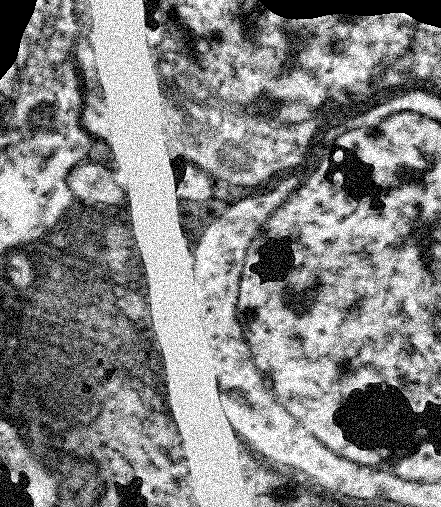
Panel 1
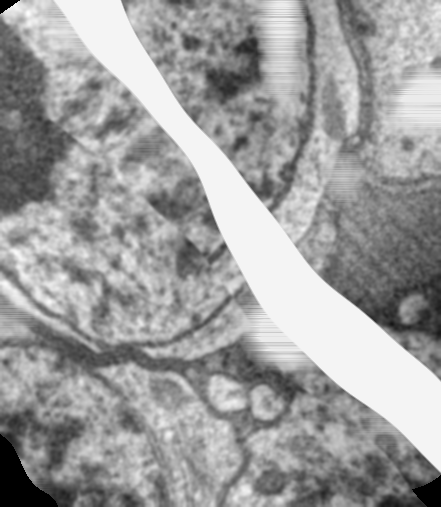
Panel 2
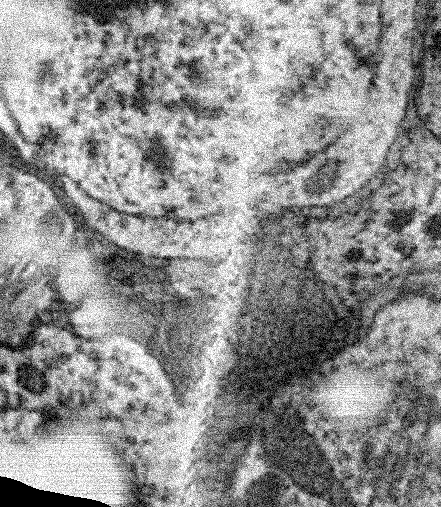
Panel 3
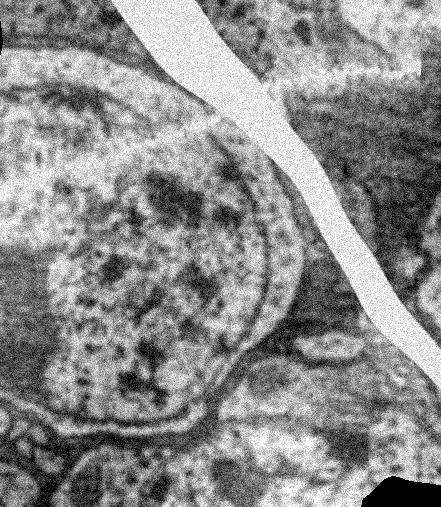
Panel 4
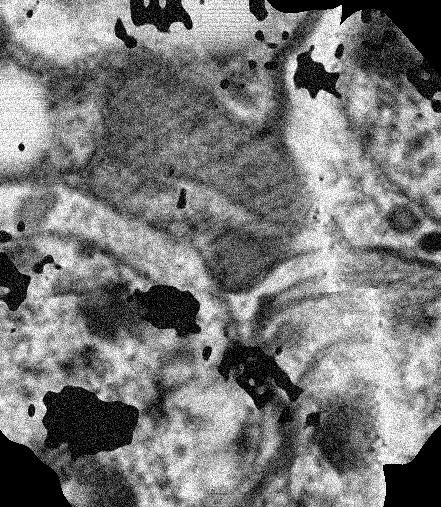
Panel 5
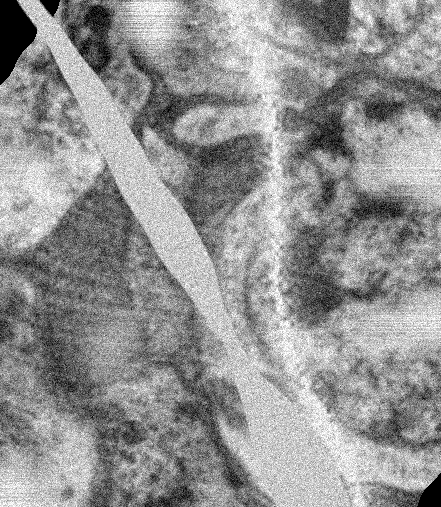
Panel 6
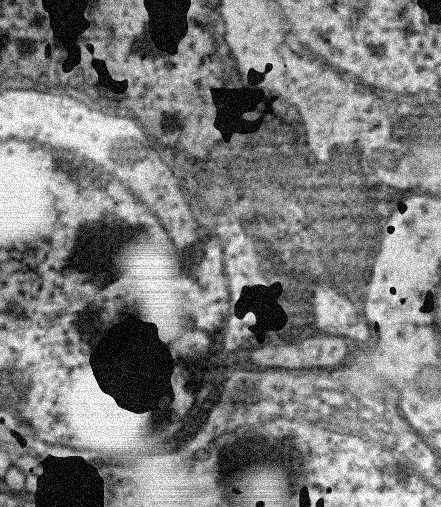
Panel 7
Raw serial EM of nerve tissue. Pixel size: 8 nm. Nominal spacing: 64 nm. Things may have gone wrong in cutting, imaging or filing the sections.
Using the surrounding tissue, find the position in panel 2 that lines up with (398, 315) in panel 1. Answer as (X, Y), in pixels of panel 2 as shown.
(117, 121)

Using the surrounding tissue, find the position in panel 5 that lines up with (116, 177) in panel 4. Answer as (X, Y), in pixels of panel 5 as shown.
(57, 331)

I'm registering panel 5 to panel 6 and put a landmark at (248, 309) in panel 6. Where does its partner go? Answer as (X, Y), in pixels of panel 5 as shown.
(96, 250)

